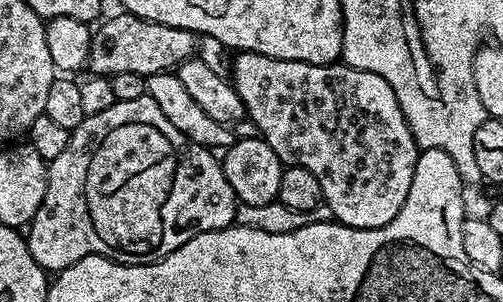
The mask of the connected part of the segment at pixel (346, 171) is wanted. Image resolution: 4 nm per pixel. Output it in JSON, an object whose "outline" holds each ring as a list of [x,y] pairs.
{"outline":[[[238,52],[235,57],[232,83],[236,94],[240,94],[240,98],[244,102],[249,123],[252,122],[258,127],[257,135],[266,140],[268,146],[272,146],[272,150],[282,160],[283,165],[309,170],[316,177],[316,182],[320,182],[323,201],[332,210],[334,220],[337,223],[346,224],[350,228],[382,228],[388,222],[392,222],[392,218],[396,218],[396,214],[400,214],[400,210],[408,198],[408,190],[412,190],[412,174],[416,170],[420,151],[418,143],[414,141],[410,124],[404,118],[404,110],[400,110],[400,102],[396,102],[396,94],[392,90],[392,86],[388,86],[388,82],[384,82],[384,78],[380,78],[380,74],[350,68],[344,62],[309,64],[299,60],[268,58],[255,52]]]}

